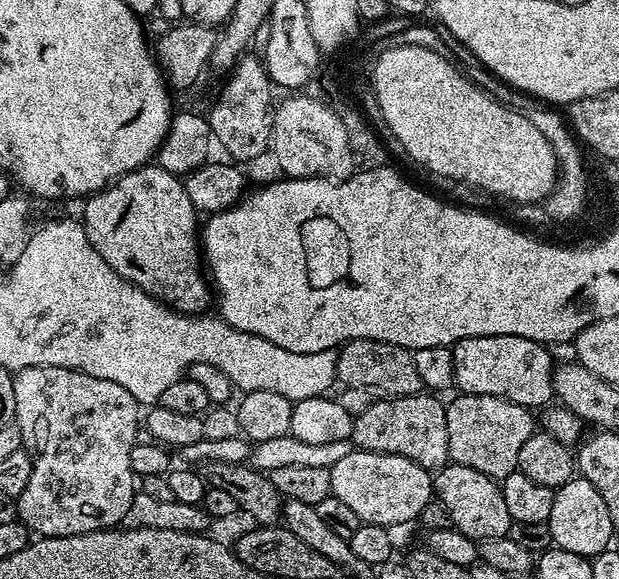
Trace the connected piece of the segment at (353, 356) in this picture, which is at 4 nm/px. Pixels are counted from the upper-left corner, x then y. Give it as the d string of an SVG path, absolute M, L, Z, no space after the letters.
M350 340L337 352L337 380L353 392L362 392L365 398L390 400L422 391L419 374L415 371L412 351L382 340Z

